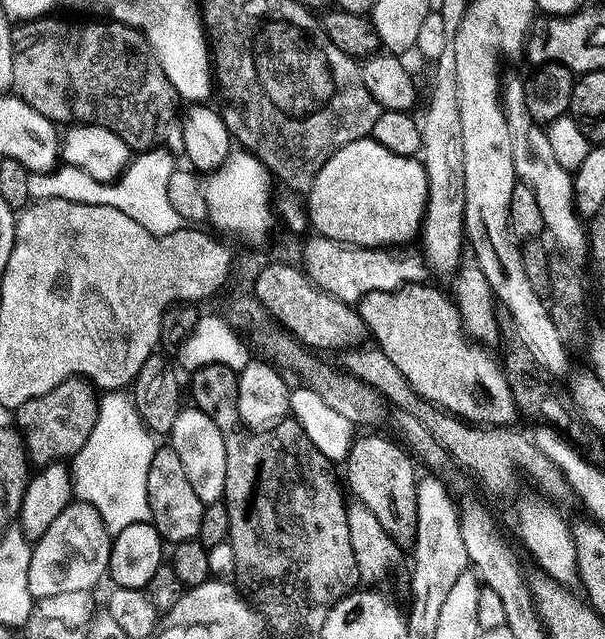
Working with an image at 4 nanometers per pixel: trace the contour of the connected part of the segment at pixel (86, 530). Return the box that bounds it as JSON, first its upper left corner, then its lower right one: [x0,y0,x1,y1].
[29,502,112,601]

